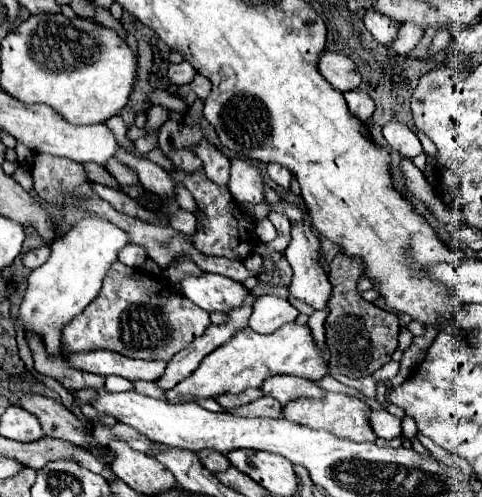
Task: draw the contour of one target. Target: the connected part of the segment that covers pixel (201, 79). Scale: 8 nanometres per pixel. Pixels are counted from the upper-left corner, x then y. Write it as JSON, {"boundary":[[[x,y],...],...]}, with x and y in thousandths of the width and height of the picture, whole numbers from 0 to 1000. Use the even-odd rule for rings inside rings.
{"boundary":[[[407,149],[407,157],[398,161],[394,177],[402,181],[402,189],[407,189],[415,201],[427,201],[427,193],[436,189],[440,165],[436,165],[436,161],[427,161],[427,153],[419,153],[419,149]]]}

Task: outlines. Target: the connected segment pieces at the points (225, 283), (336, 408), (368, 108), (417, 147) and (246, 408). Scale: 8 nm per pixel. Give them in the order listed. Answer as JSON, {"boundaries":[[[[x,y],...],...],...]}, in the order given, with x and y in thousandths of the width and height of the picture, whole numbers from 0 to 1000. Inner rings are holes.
{"boundaries":[[[[436,547],[415,555],[382,555],[373,563],[373,579],[386,600],[432,628],[473,628],[485,616],[498,616],[515,588],[498,567]]],[[[676,789],[660,805],[643,805],[643,801],[606,805],[589,821],[589,841],[618,849],[618,853],[631,853],[639,861],[676,861],[676,865],[693,869],[697,877],[710,877],[710,881],[722,881],[734,889],[780,889],[784,877],[772,865],[768,829],[772,829],[772,821],[739,797],[705,793],[705,789]]],[[[726,181],[726,185],[714,189],[714,197],[718,197],[718,209],[722,209],[726,225],[730,225],[743,241],[755,245],[759,237],[772,233],[772,225],[776,225],[776,205],[772,205],[772,197],[759,193],[751,181]]],[[[805,245],[793,262],[801,286],[809,290],[813,302],[830,306],[838,318],[859,318],[867,310],[876,310],[876,290],[867,282],[867,274],[842,254],[842,249],[830,249],[830,245]]],[[[548,797],[539,805],[519,809],[519,813],[506,813],[494,821],[473,821],[473,829],[485,837],[564,837],[564,841],[577,841],[585,829],[585,817],[577,813],[577,805]]]]}

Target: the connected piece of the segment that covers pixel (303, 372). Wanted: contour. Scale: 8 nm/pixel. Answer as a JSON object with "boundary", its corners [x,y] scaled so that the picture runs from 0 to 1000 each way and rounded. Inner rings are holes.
{"boundary":[[[602,648],[564,672],[531,672],[506,660],[477,688],[436,708],[415,736],[349,789],[349,809],[386,809],[398,801],[444,801],[452,793],[494,793],[510,781],[539,781],[544,769],[573,753],[606,753],[639,765],[664,765],[680,748],[680,704],[656,696],[639,652]]]}

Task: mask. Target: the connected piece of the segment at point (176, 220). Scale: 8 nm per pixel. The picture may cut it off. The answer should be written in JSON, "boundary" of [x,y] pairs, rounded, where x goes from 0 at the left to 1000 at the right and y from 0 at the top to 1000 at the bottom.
{"boundary":[[[380,421],[369,423],[369,427],[351,441],[351,451],[363,463],[390,475],[400,473],[409,463],[407,437],[400,429],[388,427]]]}

